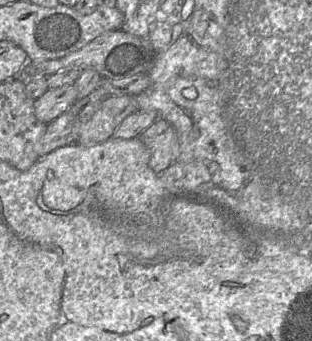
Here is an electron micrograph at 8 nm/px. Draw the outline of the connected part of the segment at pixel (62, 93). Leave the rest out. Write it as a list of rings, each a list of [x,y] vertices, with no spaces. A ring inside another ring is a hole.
[[[73,84],[49,89],[34,100],[35,116],[40,122],[49,124],[67,111],[77,100],[77,90]]]

